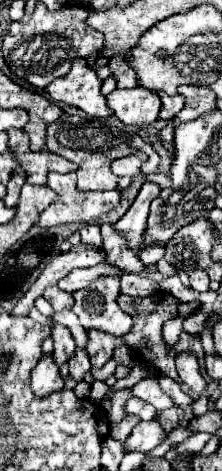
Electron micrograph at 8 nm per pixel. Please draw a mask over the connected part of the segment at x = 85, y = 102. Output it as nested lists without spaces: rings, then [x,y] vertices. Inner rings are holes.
[[[75,58],[69,74],[55,78],[45,88],[45,94],[49,94],[55,102],[77,106],[93,118],[107,118],[113,112],[105,104],[101,84],[103,82],[97,78],[95,70],[87,66],[85,58]]]

